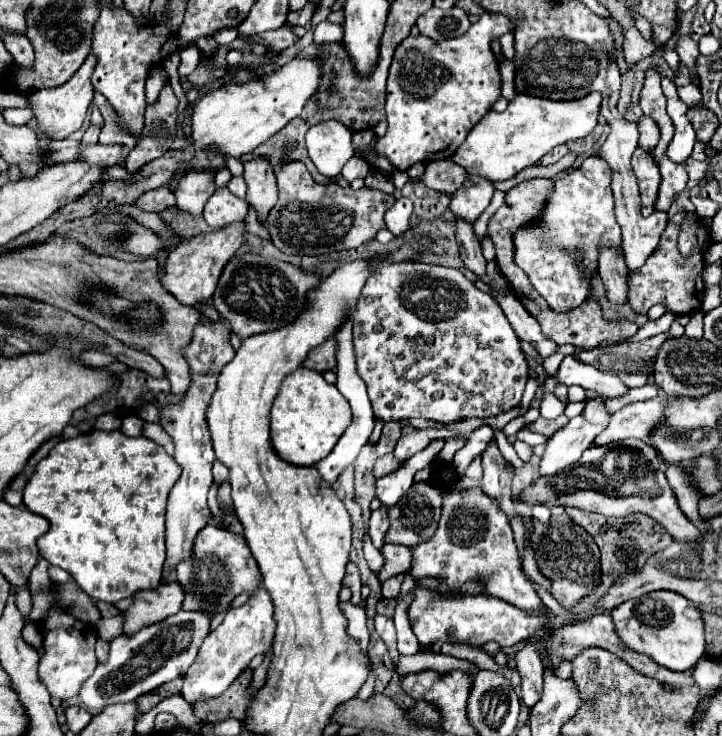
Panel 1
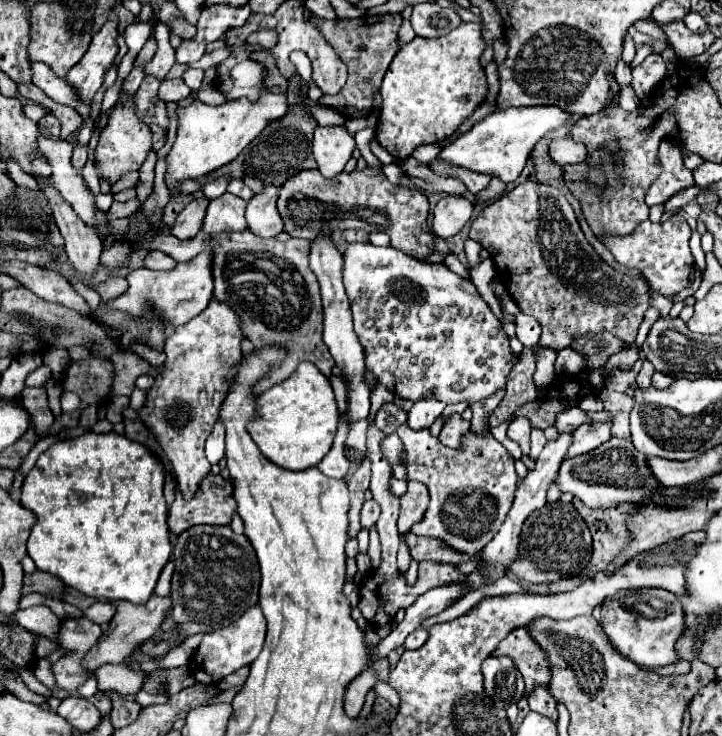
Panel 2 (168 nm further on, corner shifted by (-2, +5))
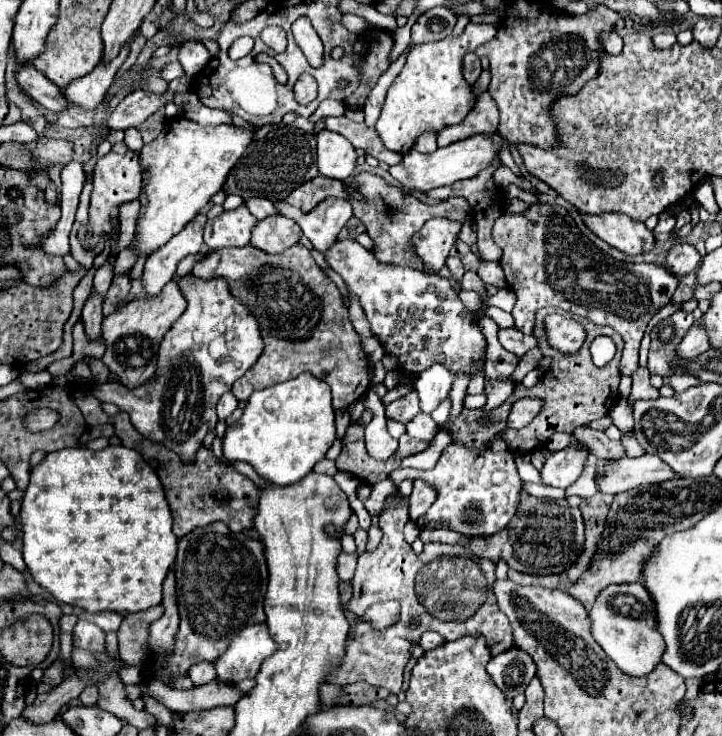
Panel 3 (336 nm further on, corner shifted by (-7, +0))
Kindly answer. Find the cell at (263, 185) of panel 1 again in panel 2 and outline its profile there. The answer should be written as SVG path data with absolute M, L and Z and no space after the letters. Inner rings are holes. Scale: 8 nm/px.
M270 185L270 187L264 187L260 195L254 195L248 201L248 207L246 207L248 229L262 239L276 237L278 233L284 231L284 221L276 209L276 197L278 197L278 189L272 189Z

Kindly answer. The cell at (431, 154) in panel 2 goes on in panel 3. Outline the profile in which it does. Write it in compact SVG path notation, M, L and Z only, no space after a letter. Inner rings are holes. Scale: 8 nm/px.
M427 132L427 134L419 136L419 140L415 142L413 148L423 154L433 154L433 150L437 150L437 136L433 132Z

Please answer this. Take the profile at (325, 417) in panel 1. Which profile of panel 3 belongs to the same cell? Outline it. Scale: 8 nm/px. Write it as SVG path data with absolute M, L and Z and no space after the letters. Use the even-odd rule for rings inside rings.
M299 374L297 378L291 378L287 382L269 386L265 390L255 392L247 408L241 416L241 420L227 428L223 438L223 454L227 460L245 460L253 464L257 474L273 484L295 484L301 478L305 478L313 466L325 458L327 450L333 446L337 438L335 432L335 410L331 406L331 390L327 382L321 382L319 378L313 378L313 374Z

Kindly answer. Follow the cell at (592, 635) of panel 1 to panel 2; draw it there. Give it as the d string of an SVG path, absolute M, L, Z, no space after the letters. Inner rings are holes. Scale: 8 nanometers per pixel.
M518 627L512 633L508 633L508 637L504 637L500 641L494 655L496 657L508 655L516 661L516 667L520 669L524 683L526 683L524 697L528 697L536 687L548 685L550 673L548 673L546 657L544 657L544 653L540 653L540 647L528 637L526 629Z

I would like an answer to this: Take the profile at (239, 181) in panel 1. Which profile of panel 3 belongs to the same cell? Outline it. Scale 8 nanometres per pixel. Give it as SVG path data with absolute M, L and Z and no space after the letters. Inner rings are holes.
M249 198L245 200L245 206L249 208L249 212L255 216L255 218L265 218L265 216L271 216L271 214L277 214L277 210L273 208L273 202L269 202L267 198Z

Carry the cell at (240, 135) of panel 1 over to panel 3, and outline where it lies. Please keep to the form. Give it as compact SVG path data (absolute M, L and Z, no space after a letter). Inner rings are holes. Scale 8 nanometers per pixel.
M177 116L167 120L159 138L141 148L141 166L151 170L145 186L149 204L137 224L137 254L151 254L169 242L197 212L207 206L209 198L221 190L229 170L237 164L245 148L251 144L257 128L241 128L235 124L201 126L195 120Z

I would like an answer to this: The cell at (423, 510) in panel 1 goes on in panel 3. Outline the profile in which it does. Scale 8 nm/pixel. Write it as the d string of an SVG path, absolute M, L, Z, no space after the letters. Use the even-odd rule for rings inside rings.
M415 480L413 482L413 492L409 496L409 516L413 522L417 522L417 518L421 518L429 506L435 502L437 498L437 492L427 486L423 480Z

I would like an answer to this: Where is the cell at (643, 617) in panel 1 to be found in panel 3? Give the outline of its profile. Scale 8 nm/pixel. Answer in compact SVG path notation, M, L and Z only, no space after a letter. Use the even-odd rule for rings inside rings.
M617 584L605 588L593 608L589 610L593 622L593 638L605 650L605 654L631 676L645 676L661 664L665 652L665 640L657 630L657 610L655 600L643 584Z

